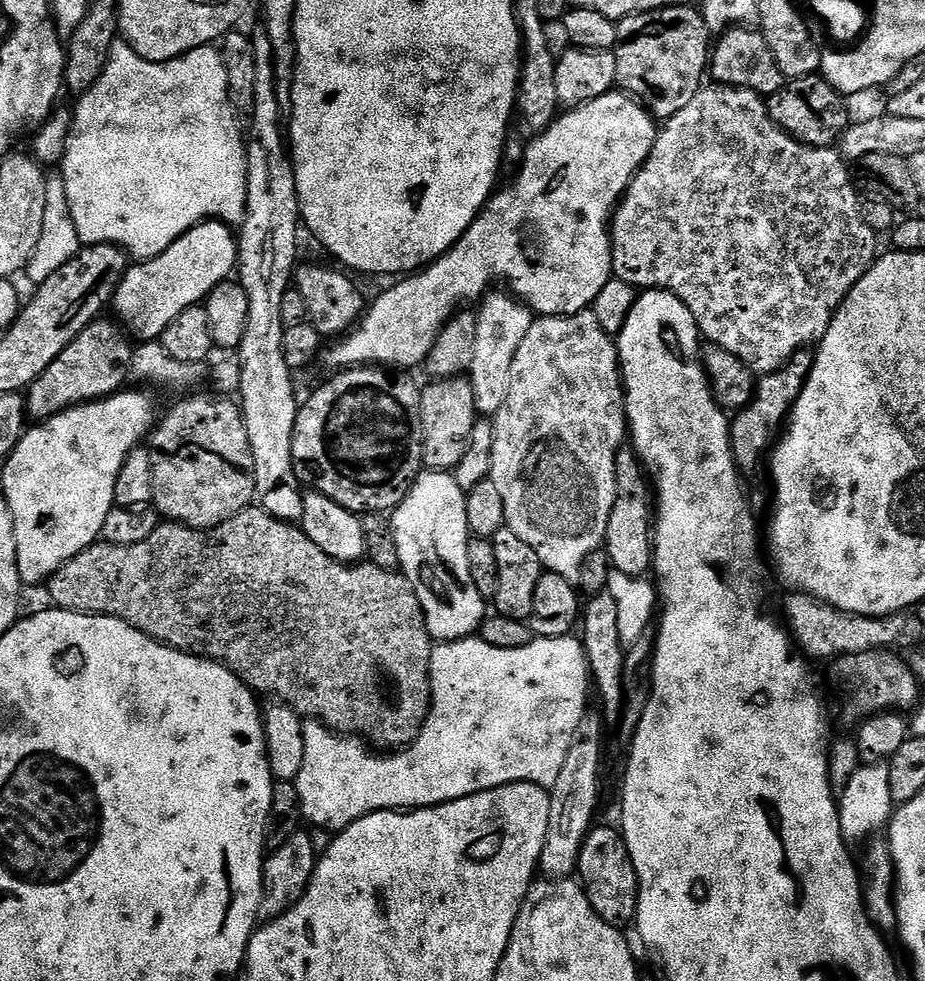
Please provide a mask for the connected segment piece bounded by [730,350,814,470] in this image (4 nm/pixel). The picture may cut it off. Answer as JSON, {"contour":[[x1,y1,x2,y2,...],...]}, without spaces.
{"contour":[[798,350,776,372,761,375,757,379,756,393,752,395,748,407,735,413,730,424,732,456,736,460,737,469,752,468,764,455,764,459,769,455,781,435,782,425,796,405,798,394,802,394,804,383,808,381,813,359,811,351]]}

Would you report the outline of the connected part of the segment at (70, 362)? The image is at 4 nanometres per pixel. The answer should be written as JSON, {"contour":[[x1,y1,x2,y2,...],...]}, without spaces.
{"contour":[[107,318,95,320,42,374,26,389,26,412,33,421,43,422,59,412,89,404,92,400,102,400,125,387,124,379,129,379,132,367,134,344,119,323,111,324]]}

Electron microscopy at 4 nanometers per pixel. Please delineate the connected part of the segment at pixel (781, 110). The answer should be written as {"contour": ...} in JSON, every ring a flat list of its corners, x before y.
{"contour":[[823,75,803,76,797,80,788,80,774,95,767,97,768,113,774,123,782,131,788,132,795,140,801,144,809,144,811,148,830,148,833,147,843,136,844,131,850,127,848,120,848,104,843,95,837,92,834,85,828,83]]}

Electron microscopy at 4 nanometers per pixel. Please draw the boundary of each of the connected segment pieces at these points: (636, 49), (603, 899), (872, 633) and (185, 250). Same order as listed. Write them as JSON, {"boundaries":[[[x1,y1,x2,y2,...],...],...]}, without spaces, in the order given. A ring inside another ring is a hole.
{"boundaries":[[[695,7,655,8,653,12,635,12,627,16,619,21,618,28,620,41,614,49,618,62,617,85,629,97,639,101,657,121,669,120,699,94,710,68,710,33,703,16]],[[593,826,588,831,588,837,582,842,576,872,594,914,602,918,602,922,624,930,627,929,627,924,629,927,635,921,640,883,634,870,634,862,630,858,630,850,624,841,623,831,619,827]],[[799,590,789,591,784,600,786,627,794,641,809,661,828,660,841,656,856,656,858,653,888,650,892,643,904,632,904,616,863,616,838,610,829,604,823,604,818,598]],[[215,218,196,224,165,252,152,260,133,263,125,272,114,301,114,309,120,315,119,323,133,337,141,336,141,341,159,341,166,326,170,326,182,310,207,301,209,294,229,279,237,268,237,233]]]}

